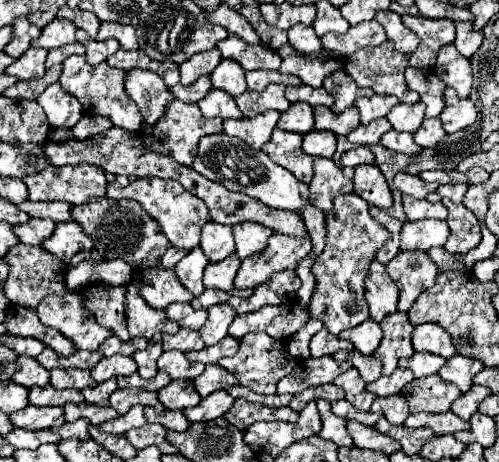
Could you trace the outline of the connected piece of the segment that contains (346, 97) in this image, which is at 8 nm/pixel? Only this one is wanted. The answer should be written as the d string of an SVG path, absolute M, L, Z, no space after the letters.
M340 70L340 72L336 72L336 76L328 76L328 80L324 80L324 88L334 96L334 106L332 106L332 112L336 112L336 114L340 114L340 112L344 112L346 108L350 108L354 102L356 102L356 98L358 98L358 94L360 96L372 96L374 92L370 90L370 88L360 88L360 92L358 92L358 86L356 86L356 82L344 72L344 70Z

